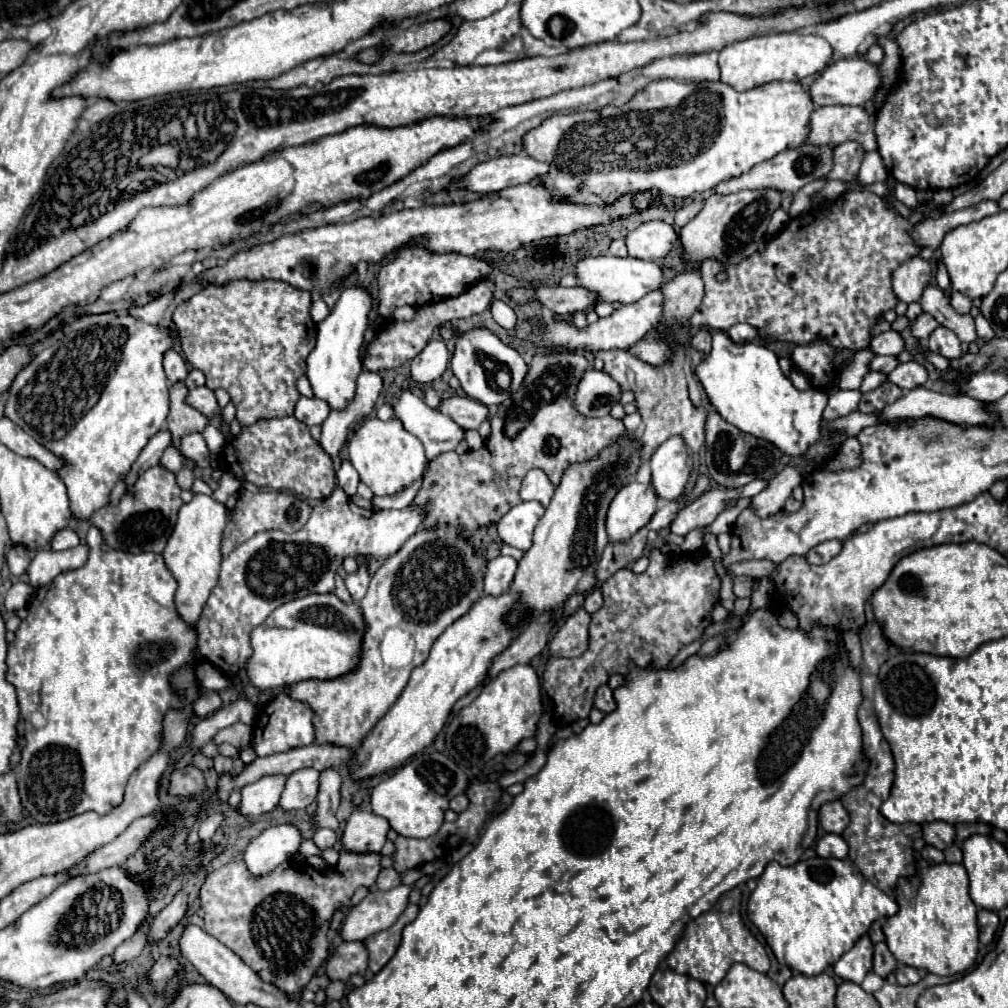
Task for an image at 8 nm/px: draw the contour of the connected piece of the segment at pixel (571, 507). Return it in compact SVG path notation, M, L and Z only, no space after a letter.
M629 436L617 440L613 446L603 450L599 458L591 462L569 466L561 478L561 484L555 488L555 496L547 506L543 518L539 520L533 536L533 546L519 560L511 592L519 594L519 600L513 604L511 612L505 616L509 626L525 626L535 620L541 612L551 612L551 620L559 620L563 614L565 602L573 594L585 594L597 584L595 570L599 558L609 542L605 532L605 514L611 498L621 486L635 478L639 468L639 446Z

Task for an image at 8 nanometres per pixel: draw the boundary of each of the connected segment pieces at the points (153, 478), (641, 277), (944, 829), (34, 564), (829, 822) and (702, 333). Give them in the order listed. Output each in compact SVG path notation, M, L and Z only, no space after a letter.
M151 466L139 474L137 482L123 494L119 504L107 504L95 510L87 522L101 530L105 544L113 550L123 550L131 554L141 552L161 554L169 536L173 534L177 512L183 504L179 494L181 488L175 482L175 474L165 470L163 466Z
M589 256L577 262L575 270L573 270L575 278L577 278L577 286L585 288L587 292L595 294L599 302L619 302L619 304L631 304L637 302L639 298L643 298L647 292L659 290L661 282L663 282L663 274L661 274L661 266L651 262L651 260L639 260L639 258L615 258L615 256Z
M927 822L921 826L921 830L923 830L923 840L939 850L945 850L953 844L955 830L947 822Z
M77 546L71 550L63 550L63 552L55 552L55 550L37 552L37 556L31 560L31 564L27 568L29 584L33 588L51 584L57 574L71 572L71 570L83 566L87 560L87 552L89 552L87 546Z
M831 800L825 802L819 810L819 824L825 832L833 832L833 834L841 834L845 830L849 822L849 814L843 808L843 804L839 800Z
M699 330L693 338L691 338L691 346L703 354L711 352L711 334L707 330Z

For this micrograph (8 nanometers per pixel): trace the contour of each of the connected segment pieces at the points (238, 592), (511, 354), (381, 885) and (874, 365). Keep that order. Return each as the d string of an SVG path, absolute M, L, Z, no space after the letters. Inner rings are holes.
M337 486L327 500L323 500L321 504L313 508L311 518L301 530L291 534L283 530L257 532L251 540L243 542L233 552L229 552L221 562L219 580L215 588L211 590L211 596L195 626L201 656L209 660L213 666L217 666L219 670L223 670L225 674L237 674L245 666L245 660L251 656L251 644L249 644L251 630L259 626L275 608L307 594L335 592L335 574L337 574L337 568L343 566L343 560L347 556L387 560L421 528L423 514L425 512L415 506L407 506L403 510L367 510L365 512L363 508L355 504L351 506L349 496Z
M475 328L475 330L469 330L469 332L465 332L465 334L461 334L457 338L457 346L455 346L455 352L453 352L453 358L451 358L451 370L459 378L461 388L469 398L473 398L473 400L477 400L477 402L481 402L485 406L493 406L493 404L503 404L507 400L507 394L513 394L513 392L517 392L521 388L521 384L523 384L523 380L525 380L525 376L529 372L529 366L525 364L523 356L515 348L503 344L491 330ZM485 358L495 360L497 364L503 364L503 366L509 368L509 372L511 372L511 388L507 392L489 386L487 372L483 368Z
M383 868L375 880L377 890L391 890L401 884L401 876L393 868Z
M873 356L873 360L869 362L869 370L881 372L881 374L889 374L897 364L899 362L897 362L895 356Z

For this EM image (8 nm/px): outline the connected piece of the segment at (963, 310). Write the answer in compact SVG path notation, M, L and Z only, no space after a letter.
M953 292L951 294L951 306L959 312L959 314L969 314L971 310L971 300L959 292Z

